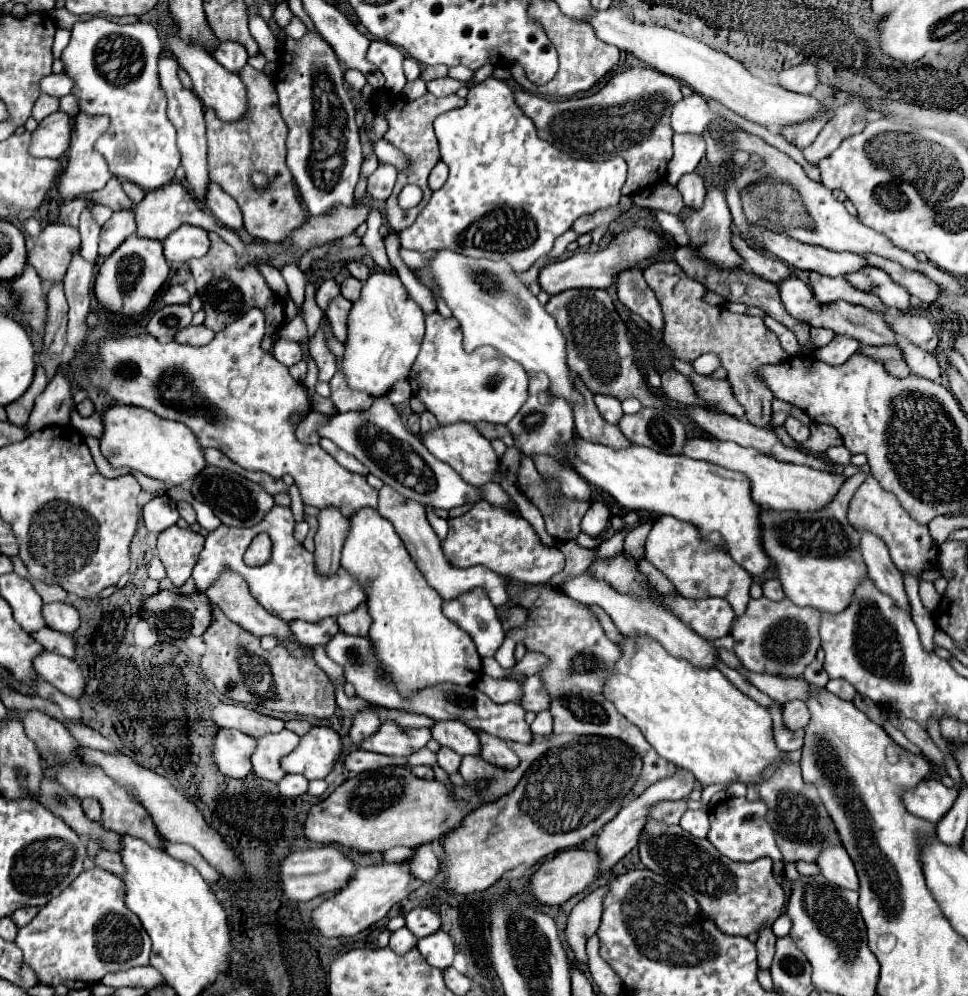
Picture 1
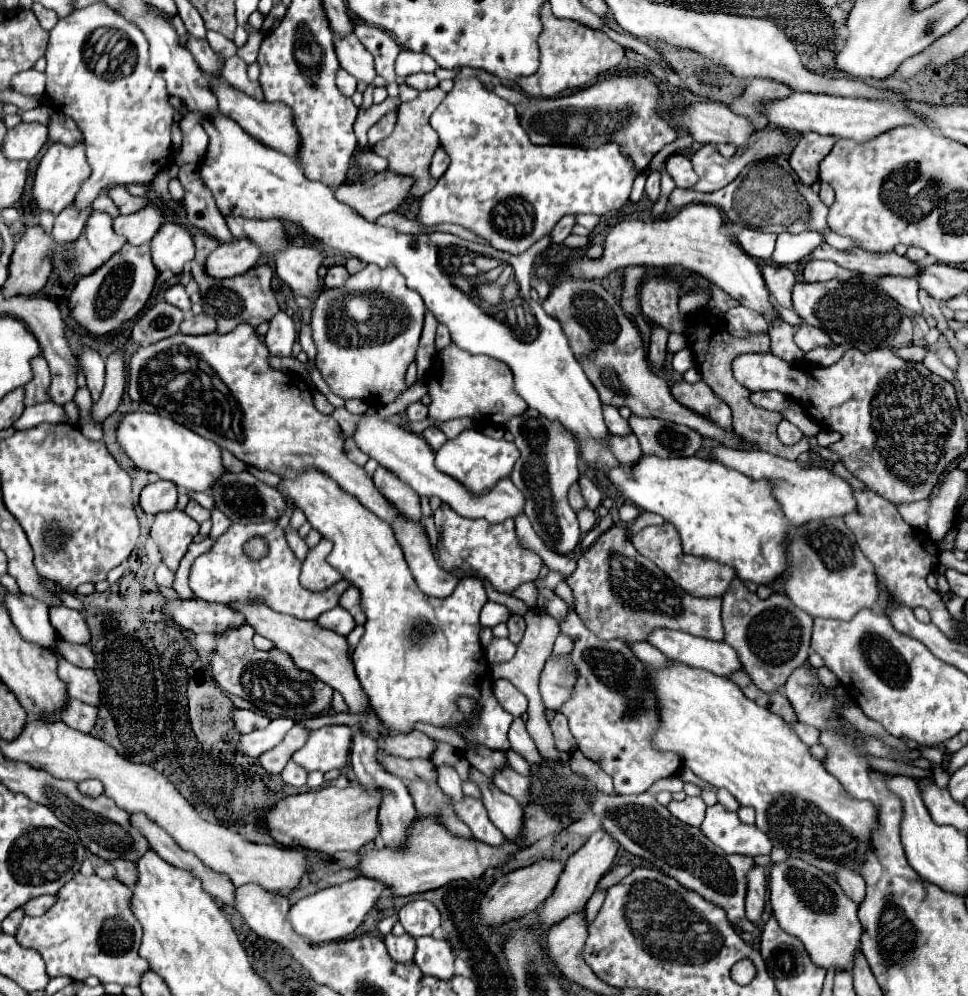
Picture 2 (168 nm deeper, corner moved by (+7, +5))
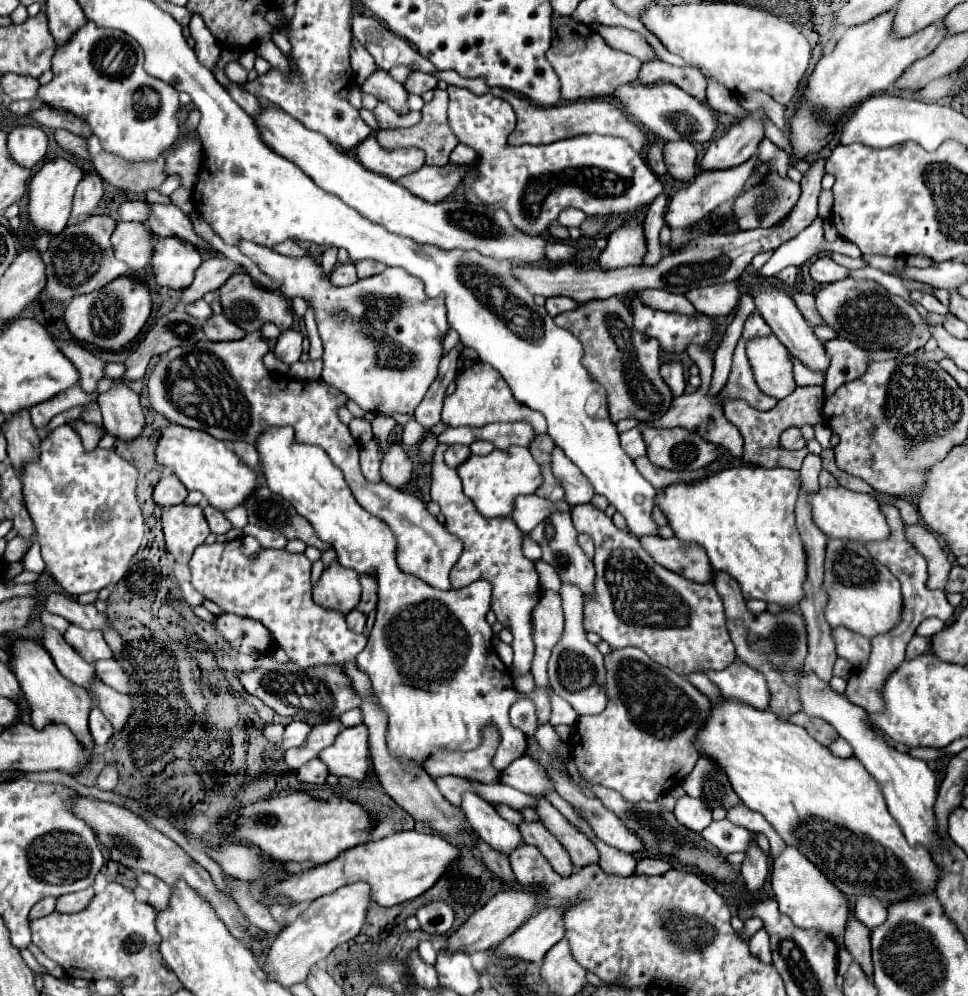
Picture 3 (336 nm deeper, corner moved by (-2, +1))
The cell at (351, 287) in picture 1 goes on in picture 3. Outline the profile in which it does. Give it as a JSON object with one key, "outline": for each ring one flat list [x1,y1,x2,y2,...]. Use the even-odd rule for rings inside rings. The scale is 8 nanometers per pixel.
{"outline":[[341,264,331,272,331,282,335,286,349,286,353,282,357,282,357,272,353,264]]}

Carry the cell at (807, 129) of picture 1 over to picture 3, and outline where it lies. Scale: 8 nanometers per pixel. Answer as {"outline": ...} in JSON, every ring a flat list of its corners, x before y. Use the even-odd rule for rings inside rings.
{"outline":[[755,158,747,160,745,164,737,166,737,168,729,168,729,170,715,170,715,172,699,172,695,176,695,180,689,184,689,188,681,188,669,202,669,208,665,212,665,224,669,228,691,228,695,226,699,220,703,220,707,214,711,214,717,206,731,202,733,198,737,198,737,194,741,194,741,190,745,188,749,176,753,174,753,166,757,164]]}

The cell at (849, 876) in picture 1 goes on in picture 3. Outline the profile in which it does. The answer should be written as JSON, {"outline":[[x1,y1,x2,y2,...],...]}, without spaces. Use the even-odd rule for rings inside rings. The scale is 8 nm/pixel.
{"outline":[[859,896,855,904,855,918,861,920,867,928,877,928,885,922,887,916,887,906,883,906,877,898,873,896]]}

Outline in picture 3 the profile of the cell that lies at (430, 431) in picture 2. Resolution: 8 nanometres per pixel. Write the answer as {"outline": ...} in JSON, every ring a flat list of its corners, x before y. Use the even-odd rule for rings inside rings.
{"outline":[[451,444,449,450,445,452,445,464,451,466,451,468,457,468,467,456,471,456,469,446,463,446,463,444]]}

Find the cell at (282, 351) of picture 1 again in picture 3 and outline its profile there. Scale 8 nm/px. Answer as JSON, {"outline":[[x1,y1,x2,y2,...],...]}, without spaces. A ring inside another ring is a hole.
{"outline":[[285,330,279,334,277,344,275,344,275,356,283,360,285,364,293,364,301,356,301,342,303,336,297,330]]}

